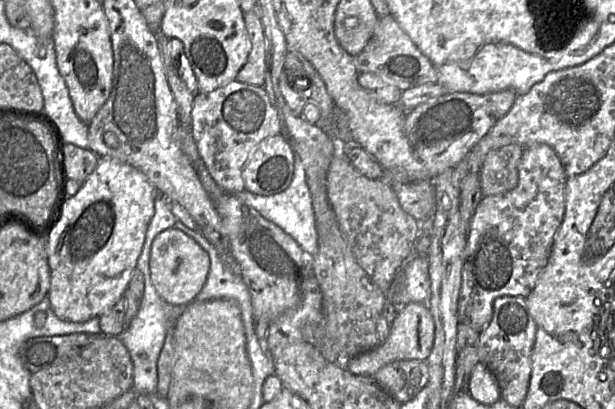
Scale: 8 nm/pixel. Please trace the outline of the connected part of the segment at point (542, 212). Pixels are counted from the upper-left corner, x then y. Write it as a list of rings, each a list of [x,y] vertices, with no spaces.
[[[547,144],[523,148],[518,184],[509,192],[484,196],[469,222],[458,301],[458,320],[483,330],[493,315],[493,303],[501,296],[526,298],[551,254],[554,238],[565,213],[568,176],[556,152]]]

